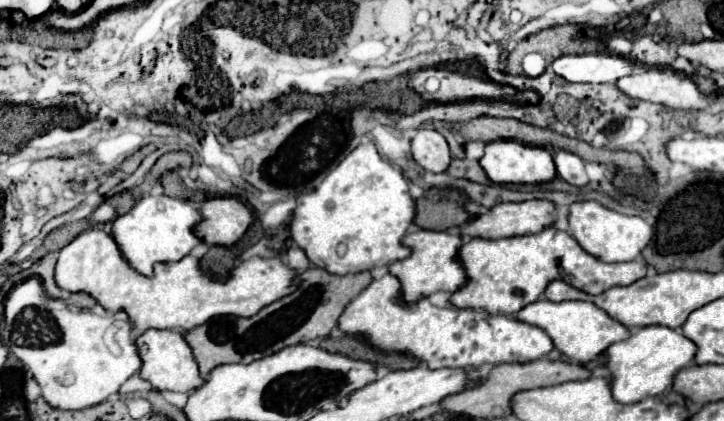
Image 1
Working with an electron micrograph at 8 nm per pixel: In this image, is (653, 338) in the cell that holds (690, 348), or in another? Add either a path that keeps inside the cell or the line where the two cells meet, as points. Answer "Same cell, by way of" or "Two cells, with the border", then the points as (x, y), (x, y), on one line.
Same cell, by way of (668, 333)

